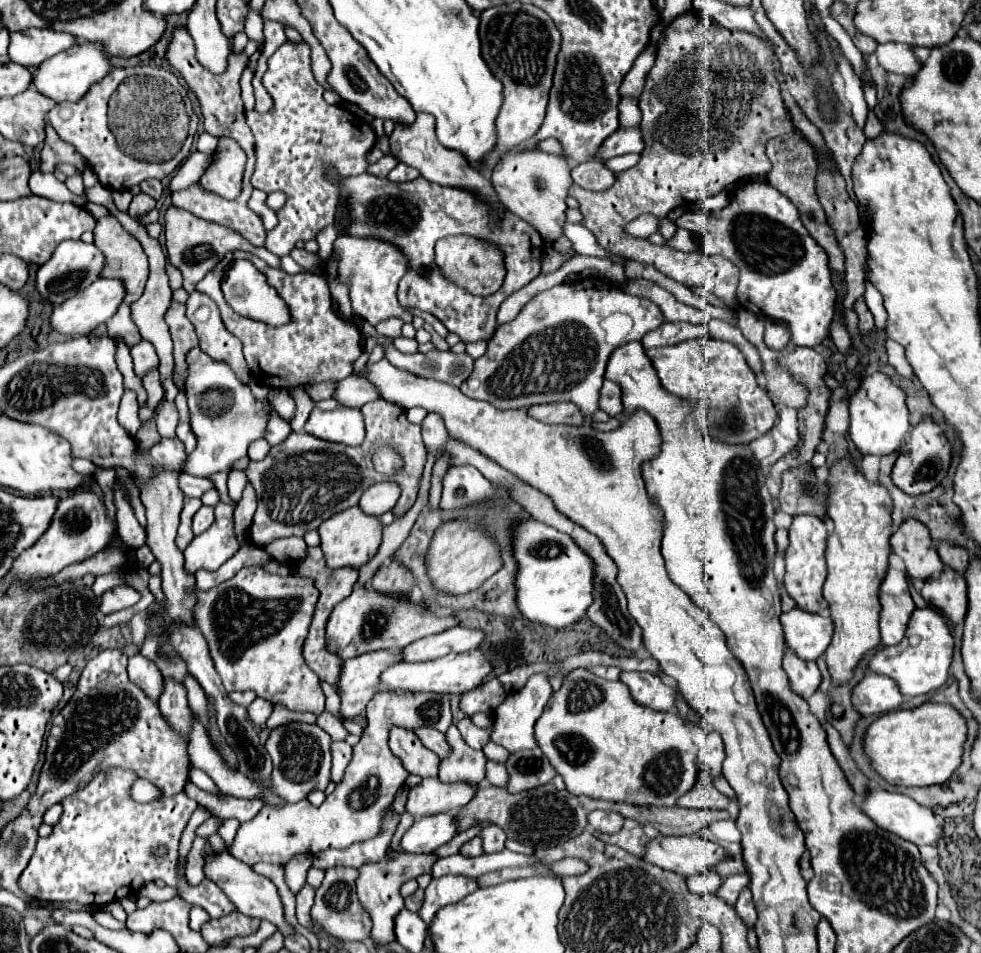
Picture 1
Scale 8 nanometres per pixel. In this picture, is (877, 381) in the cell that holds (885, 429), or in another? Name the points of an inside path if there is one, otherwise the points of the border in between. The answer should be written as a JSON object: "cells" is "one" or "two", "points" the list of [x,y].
{"cells":"one","points":[[883,412]]}

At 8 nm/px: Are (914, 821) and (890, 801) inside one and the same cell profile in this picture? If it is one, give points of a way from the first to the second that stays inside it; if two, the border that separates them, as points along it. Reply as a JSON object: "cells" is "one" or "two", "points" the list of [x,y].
{"cells":"one","points":[[907,805]]}

